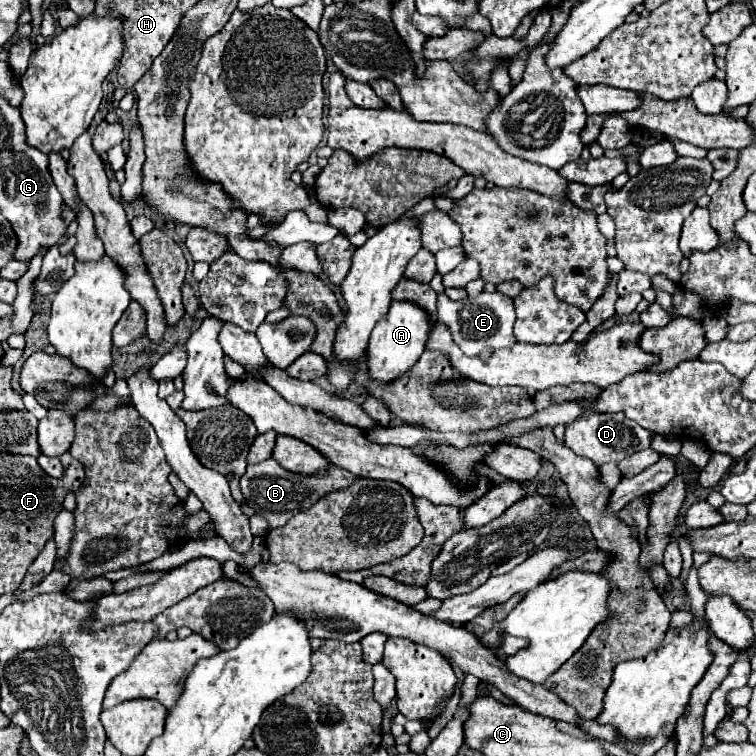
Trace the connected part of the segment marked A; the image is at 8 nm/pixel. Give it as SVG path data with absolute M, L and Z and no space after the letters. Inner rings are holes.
M392 300L388 314L374 326L368 344L368 368L370 376L378 382L388 382L398 378L412 368L418 356L424 352L424 344L430 334L430 314L420 308L416 302L408 300Z

